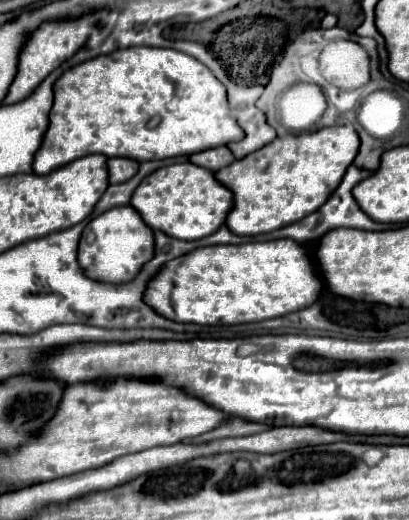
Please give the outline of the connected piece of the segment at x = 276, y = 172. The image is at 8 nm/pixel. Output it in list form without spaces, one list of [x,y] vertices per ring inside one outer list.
[[[335,123],[313,133],[287,133],[265,147],[233,161],[215,173],[215,179],[233,193],[233,209],[225,225],[237,235],[261,235],[281,229],[317,205],[337,189],[341,173],[353,163],[359,149],[359,137],[351,123]]]

